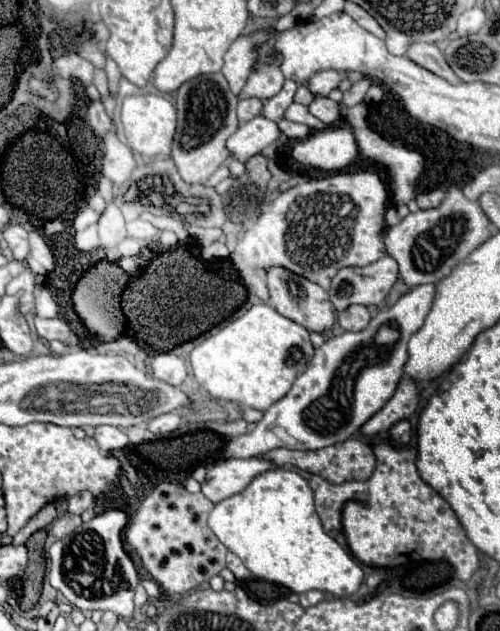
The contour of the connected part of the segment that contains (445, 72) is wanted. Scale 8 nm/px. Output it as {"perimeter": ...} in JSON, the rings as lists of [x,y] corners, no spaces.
{"perimeter":[[[416,42],[416,44],[412,44],[412,46],[408,48],[406,56],[408,56],[412,62],[420,64],[422,68],[428,68],[432,74],[448,80],[450,84],[458,84],[458,82],[460,82],[458,76],[452,72],[452,68],[446,64],[446,60],[444,60],[444,56],[442,56],[442,52],[438,50],[436,44]]]}

